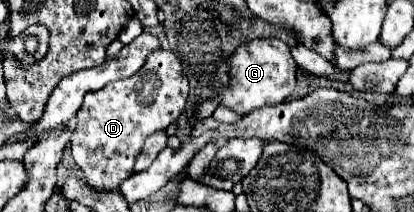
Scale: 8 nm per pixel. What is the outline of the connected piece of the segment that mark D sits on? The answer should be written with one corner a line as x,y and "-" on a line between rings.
169,49
149,53
141,73
113,81
101,91
85,95
77,113
77,129
71,139
73,159
95,189
117,189
133,175
133,163
143,141
155,131
165,131
181,115
189,95
189,81
179,59

